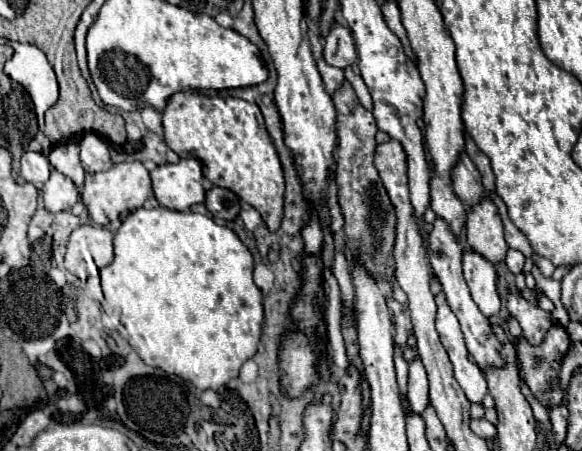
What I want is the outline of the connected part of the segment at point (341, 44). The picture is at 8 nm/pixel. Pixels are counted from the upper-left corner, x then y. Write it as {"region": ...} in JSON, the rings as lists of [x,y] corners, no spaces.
{"region":[[[338,23],[334,25],[330,35],[326,37],[324,59],[336,67],[348,67],[348,65],[356,63],[356,59],[358,59],[356,45],[354,45],[352,33],[348,31],[348,27],[342,27]]]}

